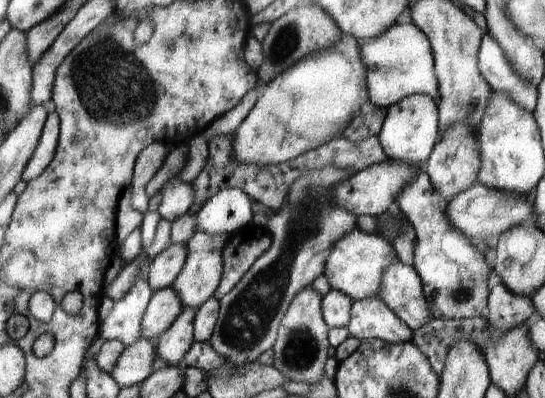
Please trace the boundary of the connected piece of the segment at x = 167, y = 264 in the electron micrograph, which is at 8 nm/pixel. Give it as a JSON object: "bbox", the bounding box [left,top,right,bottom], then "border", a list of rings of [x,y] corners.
{"bbox":[149,243,186,294],"border":[[[175,243],[156,258],[152,264],[149,278],[149,282],[154,288],[154,294],[158,290],[174,286],[183,272],[186,254],[186,244]]]}

